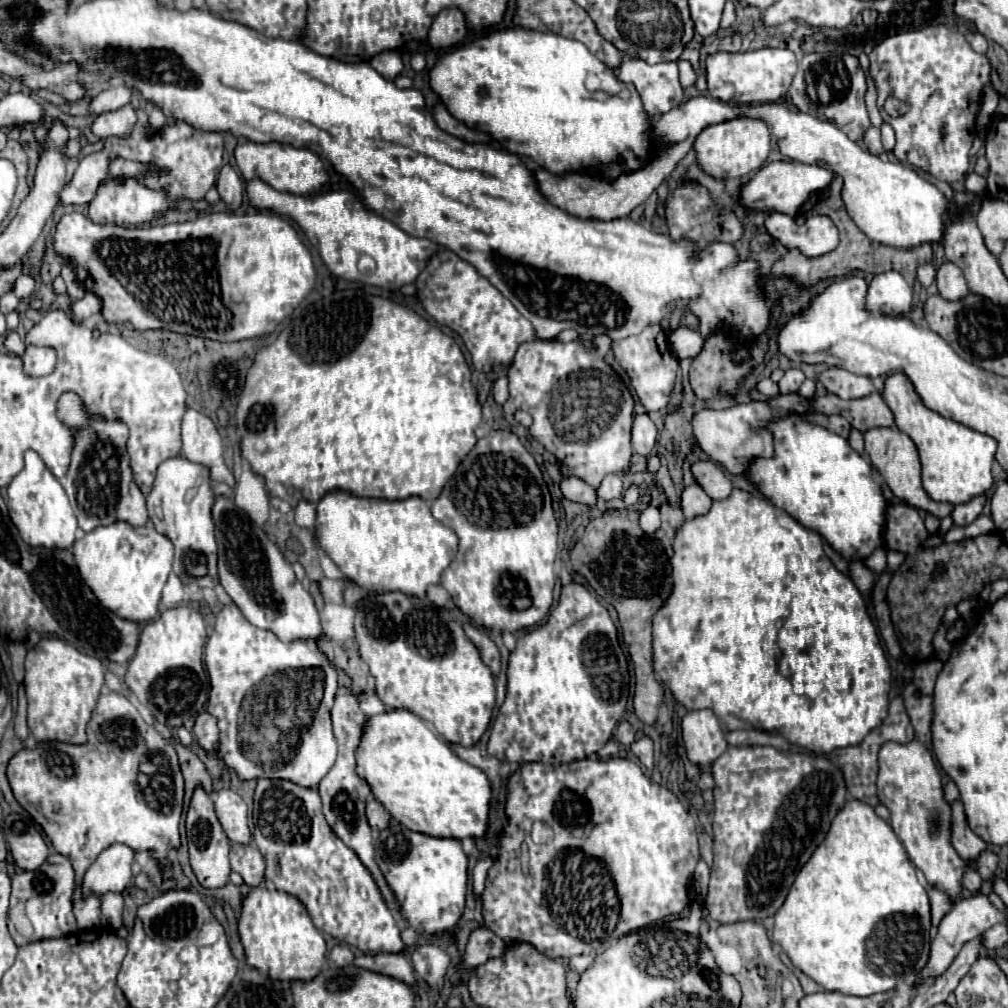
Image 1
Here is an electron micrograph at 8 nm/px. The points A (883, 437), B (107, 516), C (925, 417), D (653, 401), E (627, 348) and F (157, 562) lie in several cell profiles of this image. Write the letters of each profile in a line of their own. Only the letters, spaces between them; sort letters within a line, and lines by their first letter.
A
B
C
D E
F

